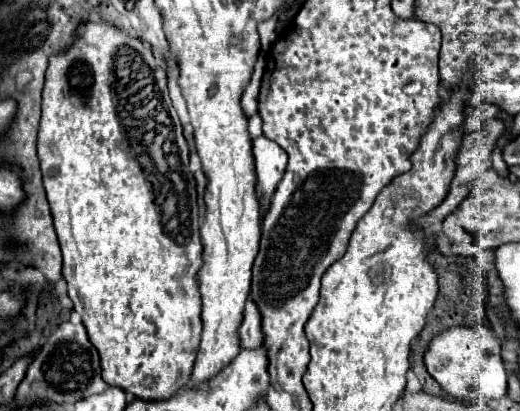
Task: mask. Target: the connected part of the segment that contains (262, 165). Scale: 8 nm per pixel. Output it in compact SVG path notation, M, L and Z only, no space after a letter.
M264 135L254 139L252 151L256 159L256 175L262 199L272 199L278 183L282 181L282 173L286 171L288 155L278 143L266 139Z

